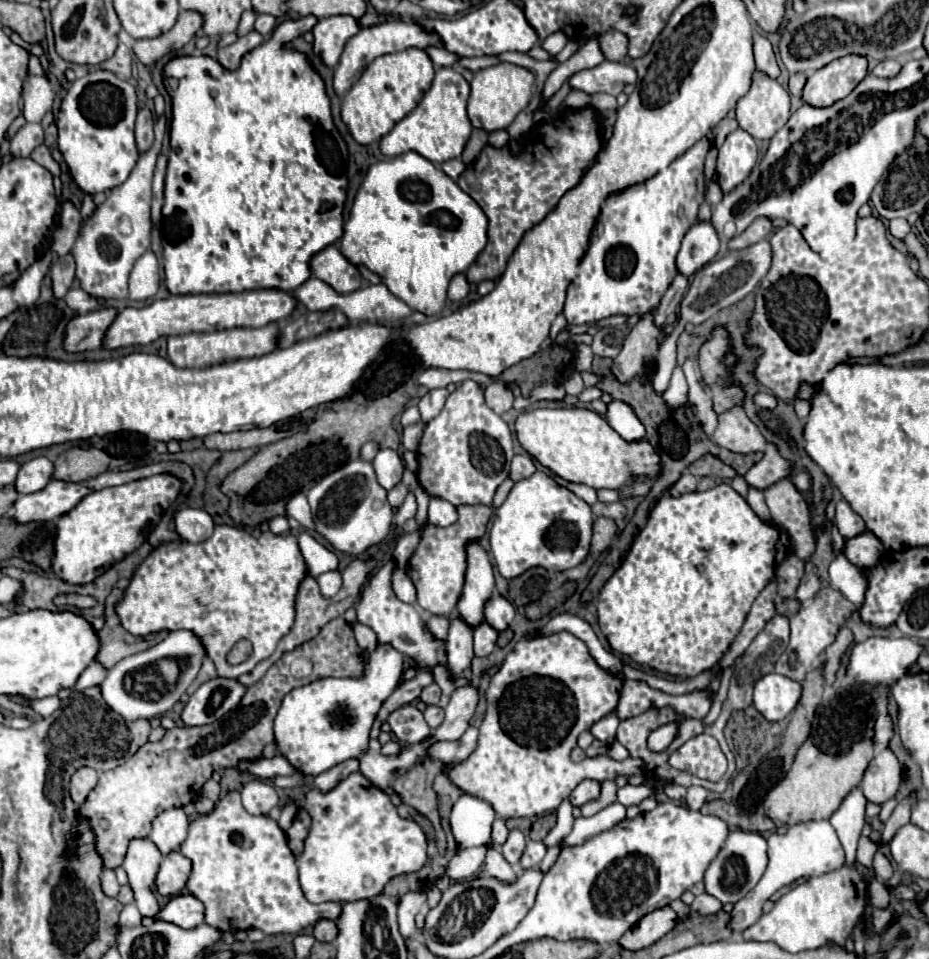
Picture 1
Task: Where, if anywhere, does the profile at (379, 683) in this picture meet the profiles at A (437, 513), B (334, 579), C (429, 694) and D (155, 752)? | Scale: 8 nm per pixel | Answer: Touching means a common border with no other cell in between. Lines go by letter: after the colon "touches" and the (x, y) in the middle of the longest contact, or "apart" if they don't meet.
A: apart
B: apart
C: apart
D: touches (309, 683)

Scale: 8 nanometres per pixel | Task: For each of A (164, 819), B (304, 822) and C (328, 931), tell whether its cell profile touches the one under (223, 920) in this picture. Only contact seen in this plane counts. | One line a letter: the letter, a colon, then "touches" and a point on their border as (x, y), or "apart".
A: touches (186, 836)
B: touches (288, 845)
C: touches (324, 918)

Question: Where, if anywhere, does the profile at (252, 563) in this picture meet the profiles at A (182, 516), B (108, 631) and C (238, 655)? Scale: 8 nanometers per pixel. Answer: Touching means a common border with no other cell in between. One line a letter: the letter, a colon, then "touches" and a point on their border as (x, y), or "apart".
A: touches (199, 541)
B: touches (122, 624)
C: touches (245, 659)

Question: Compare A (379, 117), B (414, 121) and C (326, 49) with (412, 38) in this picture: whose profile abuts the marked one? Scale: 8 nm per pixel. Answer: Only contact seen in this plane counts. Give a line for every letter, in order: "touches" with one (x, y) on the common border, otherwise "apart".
A: touches (377, 57)
B: apart
C: touches (344, 46)

